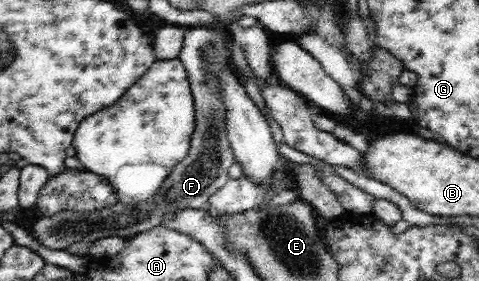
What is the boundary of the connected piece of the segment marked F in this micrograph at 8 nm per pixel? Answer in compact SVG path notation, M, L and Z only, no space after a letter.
M187 27L184 46L179 57L183 59L183 63L187 67L188 76L191 79L192 93L195 95L196 130L192 135L191 147L186 158L183 158L172 169L172 172L166 177L162 186L160 186L152 196L148 196L148 198L144 198L144 200L136 200L136 202L124 202L118 199L118 202L94 208L94 210L78 211L68 209L60 210L60 212L48 216L42 215L32 222L30 229L27 231L27 233L30 234L30 239L34 239L34 241L38 243L38 247L44 247L52 251L68 250L72 244L82 242L82 240L94 242L101 238L112 237L129 239L133 235L166 224L166 222L178 212L183 212L183 210L186 209L198 210L202 207L207 207L210 198L229 181L229 168L235 160L235 154L231 149L226 134L224 103L221 101L220 87L218 87L217 84L216 73L213 72L217 67L222 66L224 62L229 60L230 48L230 41L222 39L222 33L216 30L212 32L210 29Z

